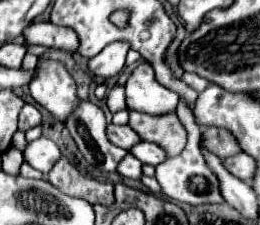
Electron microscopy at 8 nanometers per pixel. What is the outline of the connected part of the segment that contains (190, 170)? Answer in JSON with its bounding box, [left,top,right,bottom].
[156,101,224,205]

